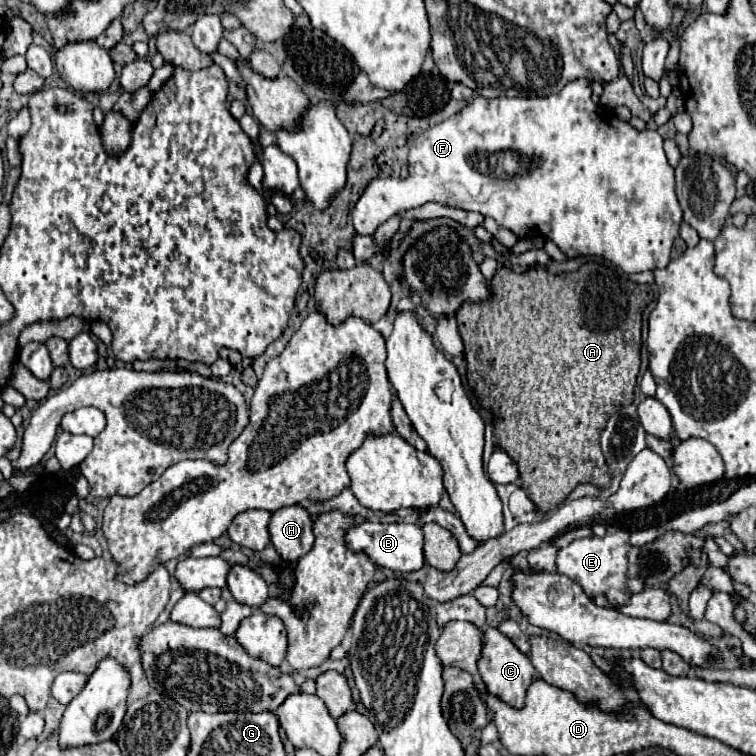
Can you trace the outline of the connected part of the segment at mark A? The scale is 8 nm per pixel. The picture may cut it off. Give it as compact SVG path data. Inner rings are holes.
M590 261L590 263L584 263L578 271L564 273L564 275L552 275L542 267L530 267L526 273L514 273L508 267L500 267L496 271L490 287L492 287L492 297L488 301L482 301L482 303L464 303L456 313L456 321L458 321L458 333L464 341L464 357L468 363L468 373L466 373L468 385L472 387L472 391L478 399L478 405L482 409L488 409L494 415L496 445L500 449L504 449L514 459L514 463L518 465L520 479L522 479L522 489L528 493L534 507L542 513L554 511L560 503L564 503L564 499L572 493L572 489L576 485L592 483L600 489L608 489L610 487L610 473L608 473L604 455L600 451L600 433L606 427L606 421L620 407L632 403L632 399L634 399L634 385L636 385L636 377L640 371L642 311L652 301L650 285L632 283L628 279L628 275L616 265Z

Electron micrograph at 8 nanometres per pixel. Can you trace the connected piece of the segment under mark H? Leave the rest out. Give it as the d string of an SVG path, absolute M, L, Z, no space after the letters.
M300 505L276 509L272 511L268 525L270 541L284 559L296 561L312 549L312 523L310 513Z

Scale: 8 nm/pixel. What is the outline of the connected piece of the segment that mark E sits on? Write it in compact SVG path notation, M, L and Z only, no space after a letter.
M608 527L606 537L586 537L586 539L576 539L568 547L562 547L558 551L558 573L570 577L574 583L578 583L588 597L596 595L606 595L612 605L622 605L628 601L628 591L624 587L626 581L626 551L630 549L628 545L628 531Z

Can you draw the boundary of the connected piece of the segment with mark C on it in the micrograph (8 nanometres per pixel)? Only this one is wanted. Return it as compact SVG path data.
M486 627L482 631L482 655L478 661L478 673L486 685L486 689L500 697L502 701L506 701L512 707L522 707L524 705L524 697L526 697L526 689L528 685L536 679L534 675L534 665L530 661L528 655L524 655L506 635L502 635L498 629L494 627Z

